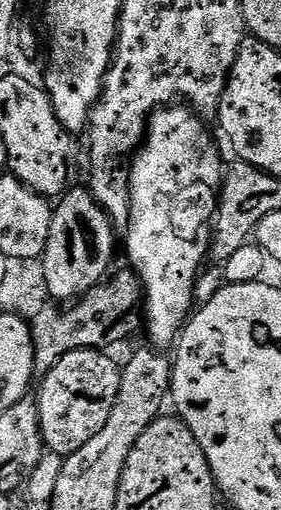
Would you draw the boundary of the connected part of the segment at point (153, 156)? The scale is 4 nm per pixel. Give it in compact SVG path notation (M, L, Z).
M160 108L156 110L148 121L145 141L131 162L131 211L127 217L125 227L125 233L127 233L127 258L131 261L132 267L130 266L130 269L132 271L135 269L139 273L140 280L143 281L143 290L147 293L147 330L151 333L151 338L155 342L174 343L177 335L188 321L195 302L195 279L199 277L204 269L203 257L208 257L213 241L211 225L215 220L215 211L219 208L219 192L225 177L225 165L223 166L222 160L219 159L219 150L211 143L211 138L207 135L203 122L204 119L200 115L187 108Z

